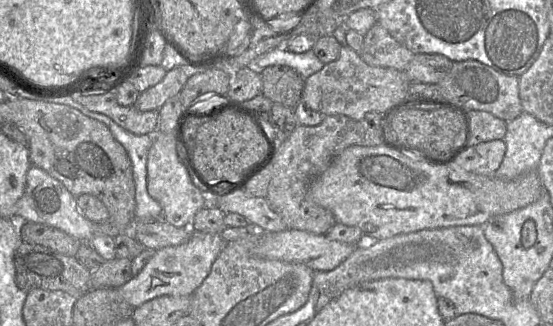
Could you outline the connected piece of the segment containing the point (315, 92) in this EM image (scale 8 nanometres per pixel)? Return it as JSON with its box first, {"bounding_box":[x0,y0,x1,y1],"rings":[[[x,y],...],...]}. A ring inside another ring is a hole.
{"bounding_box":[302,45,410,120],"rings":[[[342,45],[337,60],[325,64],[320,71],[305,79],[302,102],[324,115],[345,115],[364,120],[366,113],[382,113],[408,97],[410,84],[405,71],[370,66],[348,45]]]}

